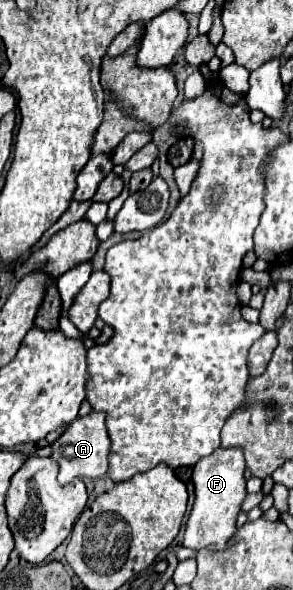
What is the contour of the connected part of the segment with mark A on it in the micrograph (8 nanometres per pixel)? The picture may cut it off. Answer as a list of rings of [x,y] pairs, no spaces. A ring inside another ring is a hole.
[[[91,411],[85,417],[79,417],[75,421],[69,423],[67,431],[51,445],[53,447],[53,459],[59,463],[59,483],[65,485],[71,479],[79,477],[79,479],[101,479],[107,475],[109,469],[109,449],[111,449],[111,439],[105,427],[105,413],[97,413]]]

